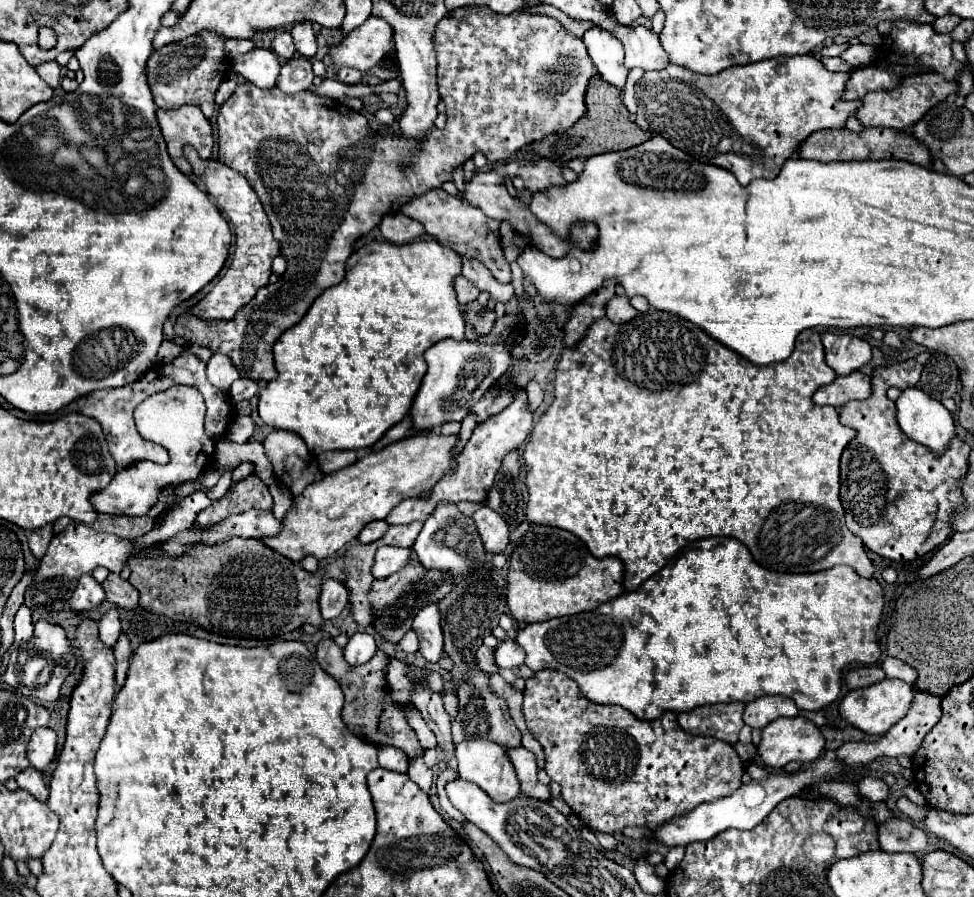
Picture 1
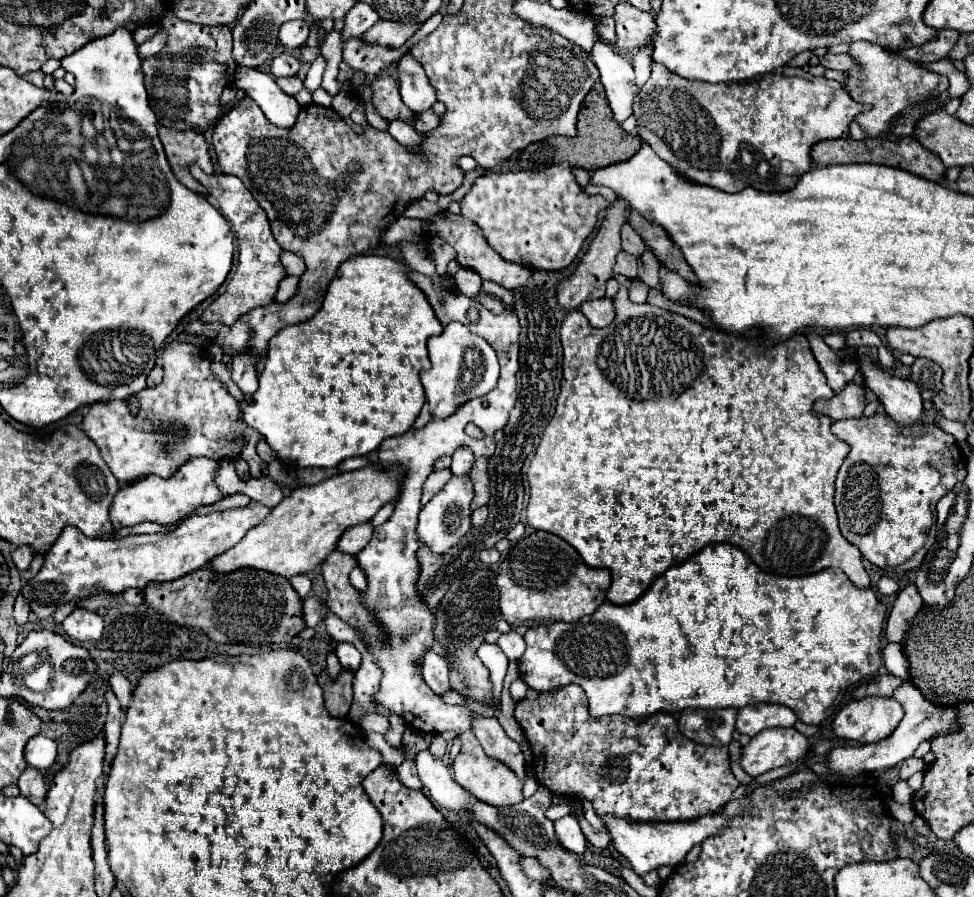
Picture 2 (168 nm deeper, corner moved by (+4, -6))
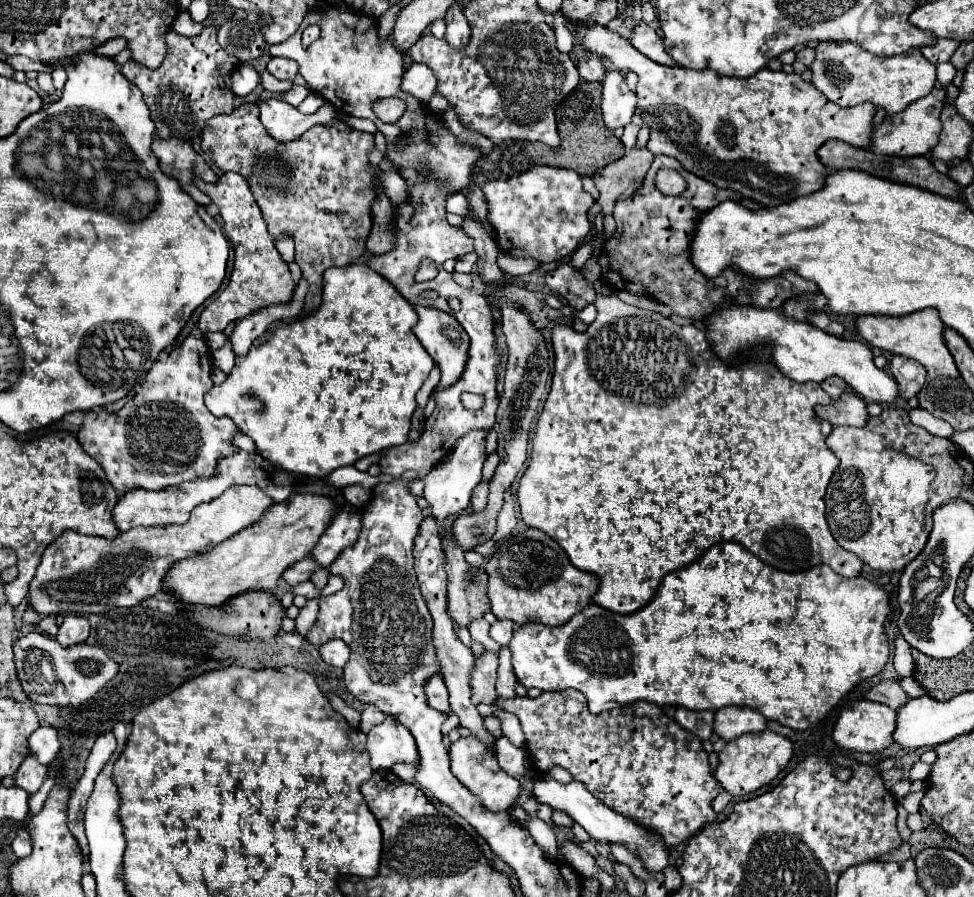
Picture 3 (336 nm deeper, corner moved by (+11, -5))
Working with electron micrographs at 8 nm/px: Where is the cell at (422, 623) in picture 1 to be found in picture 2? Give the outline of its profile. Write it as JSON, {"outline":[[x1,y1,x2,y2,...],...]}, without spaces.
{"outline":[[427,649,421,661,421,675,425,679,425,683,437,693,443,695,445,691,449,691,449,667,447,661,435,653,433,649]]}

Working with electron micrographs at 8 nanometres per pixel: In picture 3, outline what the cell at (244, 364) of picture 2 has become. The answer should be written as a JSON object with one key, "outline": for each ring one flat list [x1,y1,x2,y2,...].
{"outline":[[300,278,296,292,294,292,294,300,288,304,276,304,276,306,268,306,256,314,250,314,248,318,242,318,232,334,232,344,234,344,234,354,248,354,252,342,262,336,266,332,266,328,272,322,278,320,294,320,304,306,304,296,308,290,308,282,304,278]]}

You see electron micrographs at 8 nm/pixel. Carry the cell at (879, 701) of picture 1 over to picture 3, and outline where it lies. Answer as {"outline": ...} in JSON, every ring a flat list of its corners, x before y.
{"outline":[[860,700,840,712,834,732,832,732,832,740,844,750,872,754,872,752,882,752,892,744,894,730,896,730,896,712,894,710,888,710,886,706,880,706,880,704,874,704,868,700]]}

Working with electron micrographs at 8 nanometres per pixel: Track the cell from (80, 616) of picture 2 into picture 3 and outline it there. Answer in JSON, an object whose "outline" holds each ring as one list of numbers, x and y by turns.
{"outline":[[66,616,62,626,58,628,56,642,68,648,68,646,84,644,88,640,88,634,90,634,90,622,84,616]]}

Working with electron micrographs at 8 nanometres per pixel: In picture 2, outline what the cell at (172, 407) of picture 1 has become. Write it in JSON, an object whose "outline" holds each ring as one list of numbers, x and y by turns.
{"outline":[[191,457,169,479,161,479,159,475,147,475,143,479,123,485,121,491,113,497,113,503,109,509,111,525,115,527,115,531,119,531,121,527,143,523,143,521,171,525,171,523,181,521,185,515,189,515,197,507,219,501,223,495,219,493,215,481,213,481,213,471,217,469,217,465,219,463,215,459]]}

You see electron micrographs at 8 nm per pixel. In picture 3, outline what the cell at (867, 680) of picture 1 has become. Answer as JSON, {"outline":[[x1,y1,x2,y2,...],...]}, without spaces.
{"outline":[[896,680,880,682,878,686,874,686,874,688,866,694,866,698,872,700,872,702,886,704,886,706,892,708,892,710,898,710,900,706,904,706,904,704,908,702,906,692,900,688,900,684,898,684]]}

